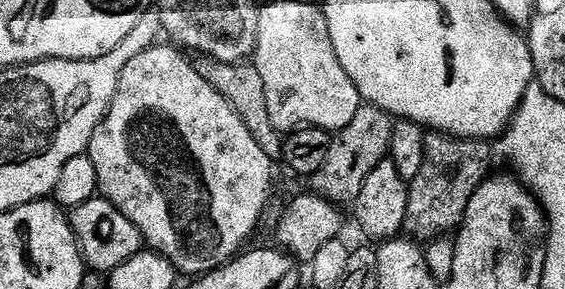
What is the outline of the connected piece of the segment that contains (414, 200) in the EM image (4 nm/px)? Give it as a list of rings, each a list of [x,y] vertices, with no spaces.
[[[441,131],[431,132],[424,145],[424,167],[420,167],[420,175],[409,182],[403,230],[418,243],[434,241],[441,233],[453,234],[466,218],[472,195],[476,195],[478,188],[491,176],[490,165],[492,149],[487,142],[447,137]]]

